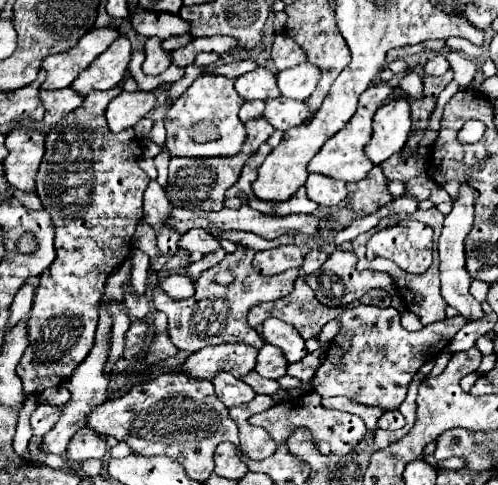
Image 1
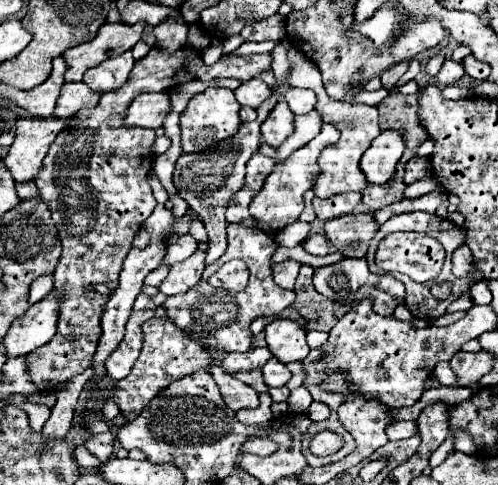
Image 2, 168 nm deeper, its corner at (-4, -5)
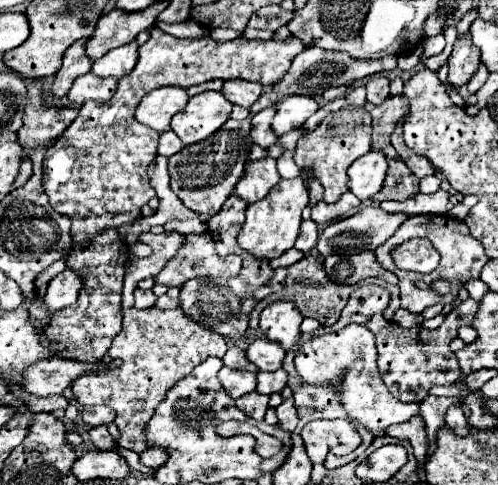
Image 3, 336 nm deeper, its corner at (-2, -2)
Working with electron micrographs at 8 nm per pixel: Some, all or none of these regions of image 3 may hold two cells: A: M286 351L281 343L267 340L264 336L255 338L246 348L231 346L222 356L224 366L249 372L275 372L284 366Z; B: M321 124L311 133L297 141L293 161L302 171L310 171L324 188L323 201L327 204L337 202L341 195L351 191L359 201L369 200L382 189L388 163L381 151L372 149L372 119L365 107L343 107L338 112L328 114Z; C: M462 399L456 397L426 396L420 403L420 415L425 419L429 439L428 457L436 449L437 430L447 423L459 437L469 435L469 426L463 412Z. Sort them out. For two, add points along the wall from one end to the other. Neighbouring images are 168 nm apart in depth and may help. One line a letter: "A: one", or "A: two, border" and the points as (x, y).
A: two, border (245, 348), (246, 357), (258, 370)
B: two, border (371, 150), (361, 155), (347, 169), (346, 186), (348, 190)
C: two, border (460, 406), (453, 404), (444, 413), (445, 422)

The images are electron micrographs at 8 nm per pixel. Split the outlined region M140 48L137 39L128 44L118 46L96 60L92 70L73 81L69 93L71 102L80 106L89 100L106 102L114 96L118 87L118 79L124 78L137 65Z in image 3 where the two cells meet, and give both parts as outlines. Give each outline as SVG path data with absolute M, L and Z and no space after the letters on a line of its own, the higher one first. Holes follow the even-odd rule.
M137 39L113 48L99 60L96 60L90 71L100 78L124 78L137 65L139 48Z
M89 73L84 76L78 76L73 81L69 93L66 94L71 102L80 106L89 100L106 102L114 96L118 87L117 78L100 78L96 74Z

